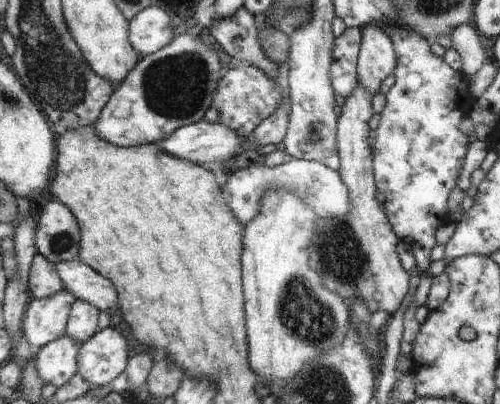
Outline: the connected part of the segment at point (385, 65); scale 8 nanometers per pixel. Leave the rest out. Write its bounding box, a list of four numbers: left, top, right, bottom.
[357,25,397,95]

